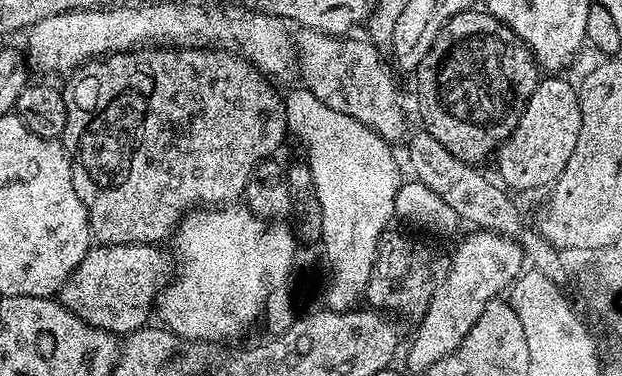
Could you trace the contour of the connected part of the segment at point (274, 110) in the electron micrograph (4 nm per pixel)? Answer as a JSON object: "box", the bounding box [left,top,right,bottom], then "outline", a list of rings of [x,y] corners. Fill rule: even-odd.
{"box":[62,46,290,246],"outline":[[[189,46],[187,48],[140,48],[135,52],[125,52],[122,54],[110,54],[102,58],[95,59],[84,63],[76,70],[73,70],[67,79],[68,87],[63,87],[62,93],[66,100],[66,128],[62,135],[62,141],[65,150],[68,151],[68,158],[72,161],[72,179],[74,180],[74,192],[78,196],[78,200],[82,200],[82,204],[88,213],[88,226],[92,230],[92,237],[99,245],[113,246],[114,244],[138,244],[139,246],[147,246],[149,244],[163,243],[163,238],[168,239],[173,235],[176,227],[180,225],[180,221],[184,219],[185,214],[195,211],[197,208],[219,208],[235,203],[237,199],[243,195],[246,184],[250,180],[250,176],[254,172],[254,168],[265,160],[271,159],[272,154],[284,142],[284,137],[289,137],[290,131],[288,121],[286,120],[286,108],[281,91],[276,91],[273,83],[265,76],[253,62],[247,62],[240,54],[232,54],[229,50],[221,50],[219,48],[201,48],[199,46]]]}

